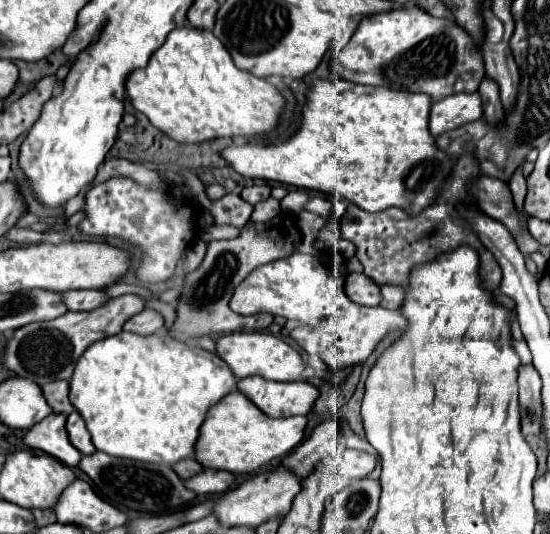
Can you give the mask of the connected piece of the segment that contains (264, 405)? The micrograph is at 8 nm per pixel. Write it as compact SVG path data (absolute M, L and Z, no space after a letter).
M246 377L238 381L238 389L270 417L306 415L318 397L318 389L306 381L274 383L264 377Z

